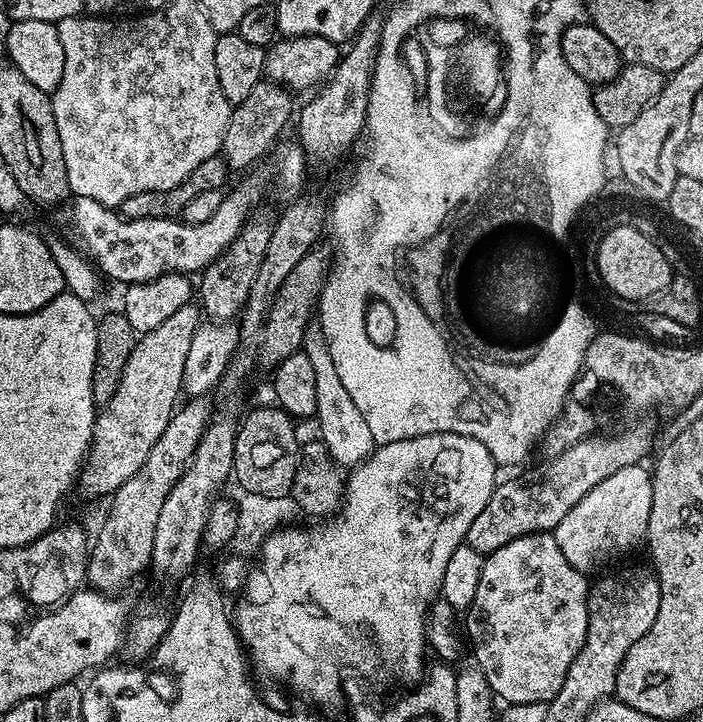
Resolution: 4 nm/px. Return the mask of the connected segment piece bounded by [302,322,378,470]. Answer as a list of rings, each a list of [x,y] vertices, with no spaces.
[[[311,322],[306,326],[302,350],[306,358],[310,358],[310,363],[314,365],[314,382],[318,393],[314,423],[320,427],[319,439],[323,440],[328,447],[332,461],[337,466],[344,470],[351,470],[376,451],[378,445],[374,434],[370,434],[370,425],[366,422],[366,418],[362,418],[362,410],[354,406],[354,398],[350,398],[346,386],[342,386],[342,378],[338,378],[334,358],[330,358],[330,346],[326,342],[319,323]]]

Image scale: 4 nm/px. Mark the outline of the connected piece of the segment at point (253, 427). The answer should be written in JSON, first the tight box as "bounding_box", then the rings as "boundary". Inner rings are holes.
{"bounding_box":[232,408,301,498],"boundary":[[[256,408],[245,420],[239,421],[234,442],[232,471],[239,487],[251,494],[265,498],[291,496],[294,486],[294,470],[300,457],[301,441],[296,440],[296,428],[293,417],[283,408]]]}

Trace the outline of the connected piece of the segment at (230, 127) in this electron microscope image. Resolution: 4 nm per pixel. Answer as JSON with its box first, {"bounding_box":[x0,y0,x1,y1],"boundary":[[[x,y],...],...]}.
{"bounding_box":[222,78,294,169],"boundary":[[[265,78],[258,82],[258,86],[254,86],[254,90],[250,90],[250,94],[246,94],[246,98],[242,98],[240,104],[231,109],[222,145],[222,159],[228,163],[229,169],[248,168],[251,164],[258,163],[271,150],[272,143],[279,138],[280,131],[288,124],[288,119],[291,116],[293,119],[292,99],[294,99],[294,96],[289,89],[283,88],[280,84],[274,84],[271,80]]]}

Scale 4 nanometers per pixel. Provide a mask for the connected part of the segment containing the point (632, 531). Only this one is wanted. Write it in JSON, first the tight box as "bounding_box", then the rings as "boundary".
{"bounding_box":[554,463,652,574],"boundary":[[[643,463],[622,466],[622,470],[610,474],[610,478],[598,482],[598,486],[594,486],[594,490],[590,490],[590,494],[586,494],[554,529],[562,554],[566,554],[566,562],[570,562],[574,570],[591,574],[607,560],[630,551],[635,544],[645,543],[650,522],[652,474],[644,467]]]}

